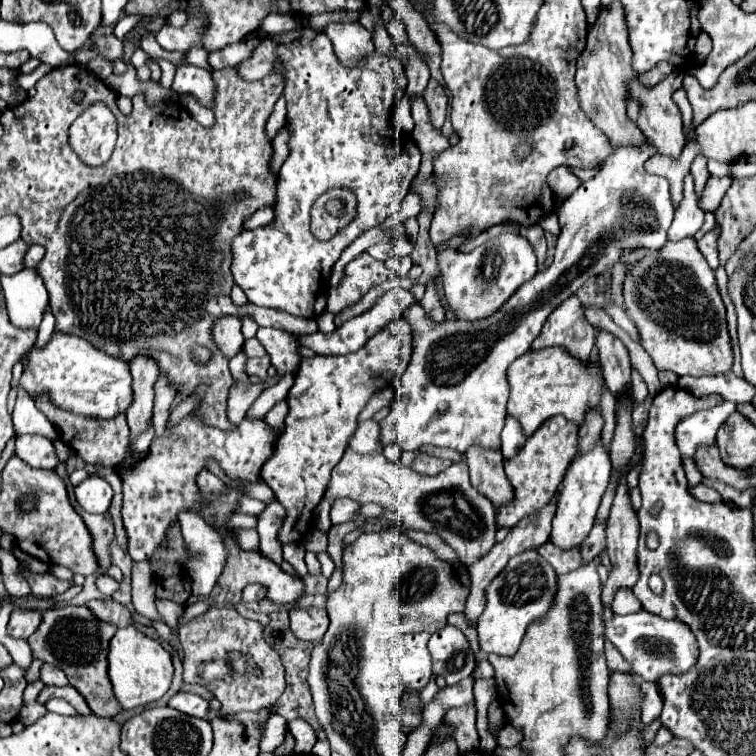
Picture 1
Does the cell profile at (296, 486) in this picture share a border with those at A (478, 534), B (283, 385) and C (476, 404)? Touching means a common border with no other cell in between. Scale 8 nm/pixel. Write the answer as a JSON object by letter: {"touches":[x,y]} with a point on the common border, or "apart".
{"A":{"touches":[326,488]},"B":{"touches":[291,386]},"C":{"touches":[411,348]}}

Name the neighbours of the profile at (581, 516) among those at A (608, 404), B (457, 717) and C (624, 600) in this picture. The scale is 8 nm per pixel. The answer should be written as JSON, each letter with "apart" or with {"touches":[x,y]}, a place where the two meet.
{"A":{"touches":[604,447]},"B":"apart","C":"apart"}

